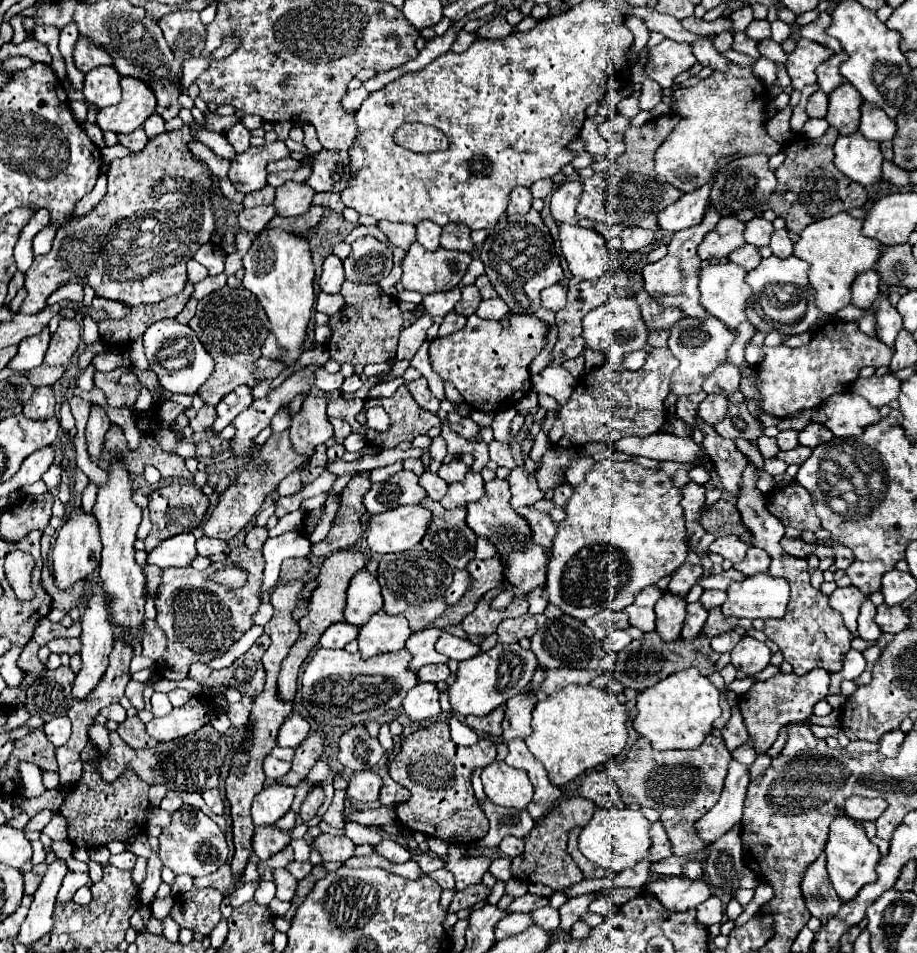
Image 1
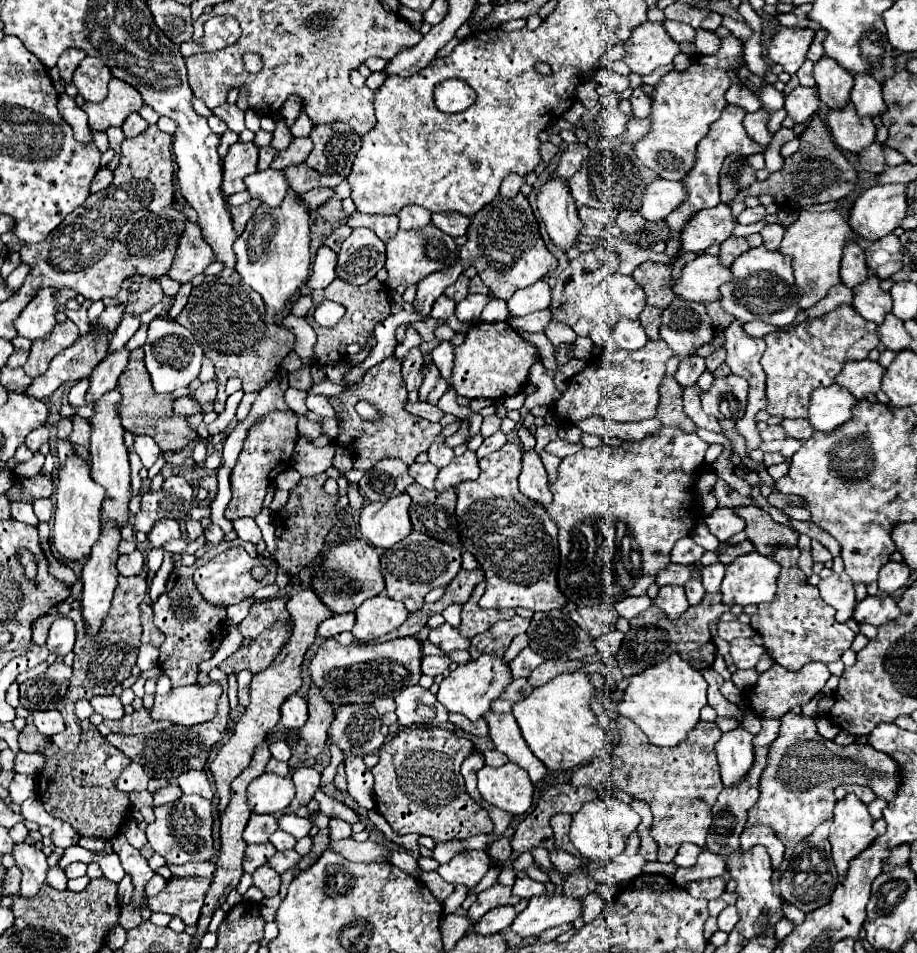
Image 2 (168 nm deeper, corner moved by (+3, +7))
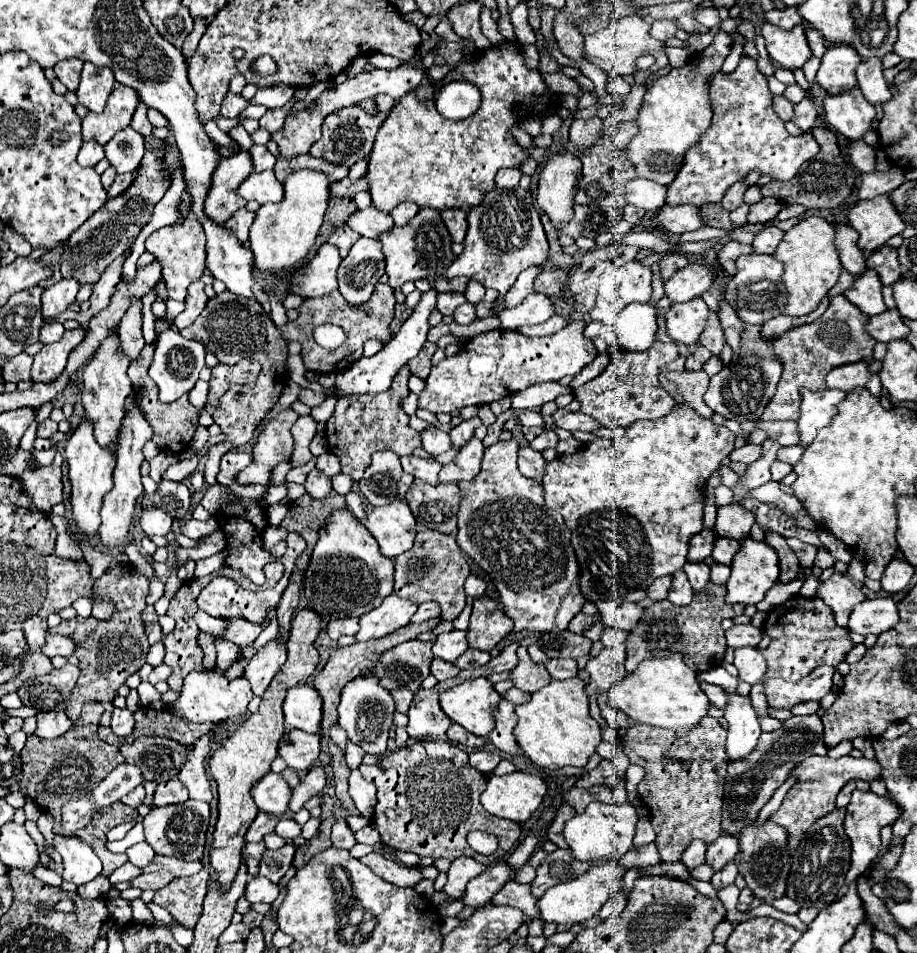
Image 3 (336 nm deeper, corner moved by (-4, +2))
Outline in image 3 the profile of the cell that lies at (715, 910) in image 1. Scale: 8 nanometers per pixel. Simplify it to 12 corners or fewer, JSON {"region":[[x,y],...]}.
{"region":[[729,861],[713,875],[715,889],[731,885],[737,877],[737,863]]}

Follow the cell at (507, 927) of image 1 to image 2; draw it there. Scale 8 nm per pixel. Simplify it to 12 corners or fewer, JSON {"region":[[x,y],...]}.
{"region":[[498,906],[480,918],[476,934],[498,934],[516,918],[514,906]]}

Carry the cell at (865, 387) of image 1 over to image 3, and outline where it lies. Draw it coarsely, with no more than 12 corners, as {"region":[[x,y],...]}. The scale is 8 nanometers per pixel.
{"region":[[865,361],[839,365],[825,377],[827,387],[849,393],[865,387],[871,371]]}

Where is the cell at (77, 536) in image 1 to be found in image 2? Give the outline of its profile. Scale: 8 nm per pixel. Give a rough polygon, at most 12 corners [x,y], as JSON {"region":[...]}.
{"region":[[74,456],[58,470],[52,542],[78,562],[100,538],[106,492]]}

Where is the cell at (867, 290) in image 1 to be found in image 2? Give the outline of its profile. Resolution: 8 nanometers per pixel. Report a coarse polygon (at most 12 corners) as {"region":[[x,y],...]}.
{"region":[[854,240],[844,250],[840,276],[848,288],[868,278],[864,250]]}

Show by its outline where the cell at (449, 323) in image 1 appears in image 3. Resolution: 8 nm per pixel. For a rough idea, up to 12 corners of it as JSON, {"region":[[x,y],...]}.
{"region":[[439,293],[437,309],[451,315],[465,301],[463,293]]}

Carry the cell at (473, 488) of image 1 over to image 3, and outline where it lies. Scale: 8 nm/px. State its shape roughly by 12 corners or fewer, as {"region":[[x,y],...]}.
{"region":[[471,437],[439,471],[441,483],[471,481],[481,469],[483,443]]}

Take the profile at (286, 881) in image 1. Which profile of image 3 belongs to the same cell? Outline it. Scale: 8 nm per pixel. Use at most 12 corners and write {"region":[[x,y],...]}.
{"region":[[265,877],[247,881],[245,899],[273,903],[279,895],[275,883]]}

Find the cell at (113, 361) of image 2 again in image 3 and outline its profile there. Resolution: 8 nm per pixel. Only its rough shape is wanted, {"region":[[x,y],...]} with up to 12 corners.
{"region":[[141,299],[133,301],[117,327],[131,361],[145,347]]}

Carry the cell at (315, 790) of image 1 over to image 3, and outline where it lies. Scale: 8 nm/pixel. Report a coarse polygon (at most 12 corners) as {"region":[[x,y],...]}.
{"region":[[311,767],[293,789],[289,811],[305,801],[325,787],[323,767]]}

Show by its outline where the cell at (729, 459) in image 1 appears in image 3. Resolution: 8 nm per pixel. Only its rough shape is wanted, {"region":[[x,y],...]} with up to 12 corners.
{"region":[[669,371],[667,379],[701,417],[713,411],[703,401],[705,371]]}

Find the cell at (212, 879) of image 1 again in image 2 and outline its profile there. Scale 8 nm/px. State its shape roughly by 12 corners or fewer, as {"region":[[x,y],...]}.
{"region":[[190,862],[170,866],[178,878],[190,876],[212,878],[216,874],[214,862]]}

